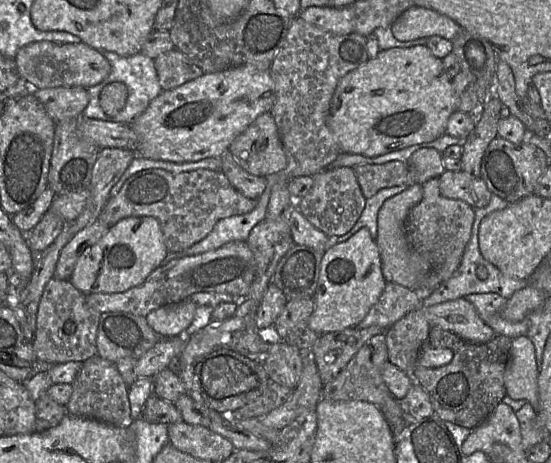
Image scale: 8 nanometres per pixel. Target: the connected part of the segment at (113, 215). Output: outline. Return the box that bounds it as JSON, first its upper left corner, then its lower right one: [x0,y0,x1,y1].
[98,169,256,252]

